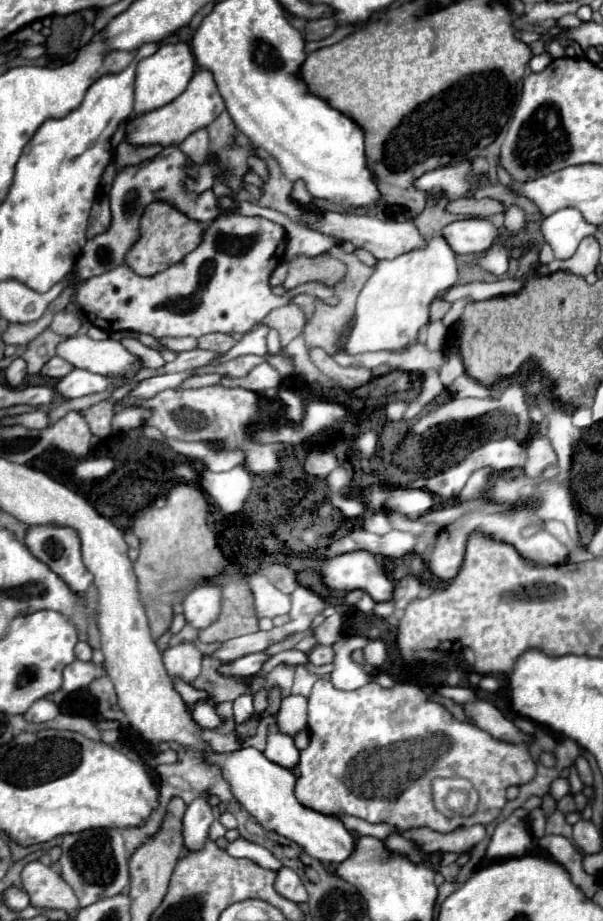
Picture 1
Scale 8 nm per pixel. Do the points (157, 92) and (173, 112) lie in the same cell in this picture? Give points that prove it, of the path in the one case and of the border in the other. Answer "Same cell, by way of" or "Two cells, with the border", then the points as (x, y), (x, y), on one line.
Two cells, with the border (130, 122), (132, 119), (148, 111), (159, 109), (174, 101), (176, 97), (179, 97), (186, 90), (190, 79), (194, 75)

